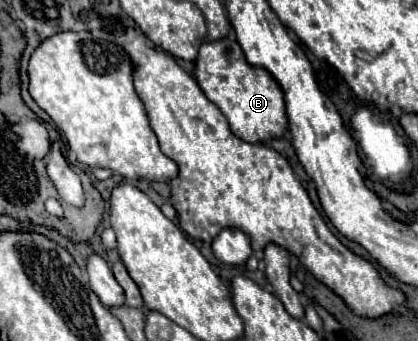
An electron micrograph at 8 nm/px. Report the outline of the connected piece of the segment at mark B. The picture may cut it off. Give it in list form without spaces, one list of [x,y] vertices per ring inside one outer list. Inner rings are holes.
[[[227,36],[221,42],[207,42],[199,48],[195,78],[205,96],[225,114],[237,138],[251,144],[265,144],[273,138],[283,138],[287,132],[289,124],[281,86],[265,68],[255,68],[245,60],[243,50],[233,36]]]

